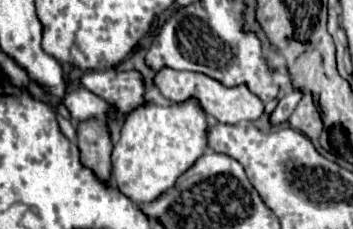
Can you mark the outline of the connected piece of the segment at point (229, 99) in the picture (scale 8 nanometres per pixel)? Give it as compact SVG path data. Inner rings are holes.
M170 67L160 69L154 75L154 85L160 89L160 93L170 99L172 103L180 103L186 101L190 97L198 97L202 103L202 109L206 111L206 115L214 117L220 123L240 123L240 121L254 121L262 115L264 111L264 103L252 95L248 91L248 87L244 85L236 85L236 87L226 87L220 81L204 75L204 73L194 73L194 71L176 71Z

